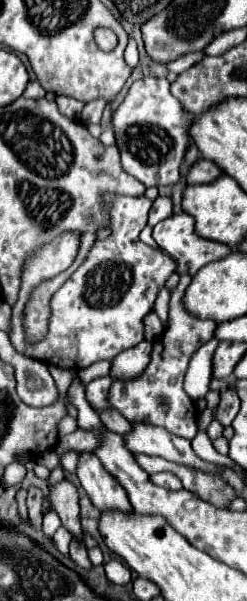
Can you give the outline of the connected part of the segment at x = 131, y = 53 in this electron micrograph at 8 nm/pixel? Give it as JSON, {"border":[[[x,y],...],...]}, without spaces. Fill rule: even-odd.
{"border":[[[131,37],[131,39],[129,39],[129,45],[127,45],[127,49],[125,49],[125,63],[127,63],[129,67],[135,67],[135,65],[137,65],[137,61],[139,61],[137,43],[135,43],[135,39]]]}

